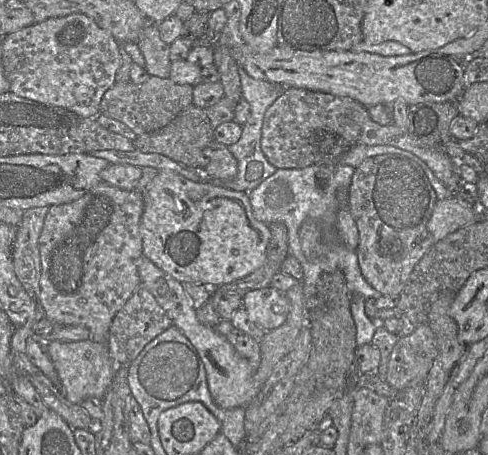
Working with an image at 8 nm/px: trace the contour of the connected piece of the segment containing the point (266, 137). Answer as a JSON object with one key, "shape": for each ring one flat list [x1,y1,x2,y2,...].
{"shape":[[286,88,266,110,261,129,261,149,276,169,301,169,319,162,319,135,333,132,347,141,347,147,358,143,359,126,343,114,342,97,319,91]]}

